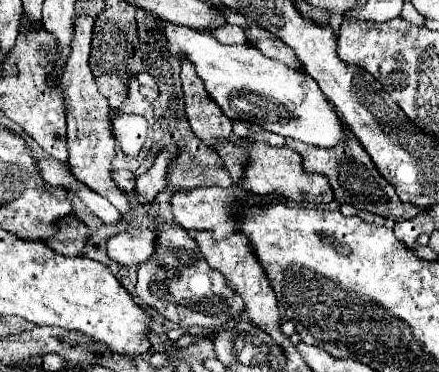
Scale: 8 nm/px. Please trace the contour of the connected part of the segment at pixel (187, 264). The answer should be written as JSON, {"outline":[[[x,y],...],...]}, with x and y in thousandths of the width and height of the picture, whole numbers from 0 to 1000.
{"outline":[[[364,610],[360,616],[360,675],[351,675],[351,691],[342,691],[333,707],[323,707],[319,712],[319,723],[314,723],[314,761],[310,761],[310,788],[314,788],[314,798],[337,820],[337,825],[346,825],[346,831],[355,831],[360,841],[369,841],[383,863],[392,863],[392,868],[401,868],[401,874],[410,874],[410,879],[437,879],[437,874],[451,874],[451,879],[465,879],[465,884],[515,884],[515,879],[524,879],[533,863],[538,863],[538,852],[547,852],[547,847],[556,847],[556,815],[551,815],[551,798],[533,782],[533,777],[524,777],[524,766],[519,766],[519,755],[515,755],[515,745],[501,734],[501,728],[487,728],[474,707],[469,707],[469,696],[465,696],[465,685],[460,685],[460,675],[456,675],[456,664],[451,664],[451,653],[433,637],[433,626],[428,621],[419,621],[415,610]]]}

